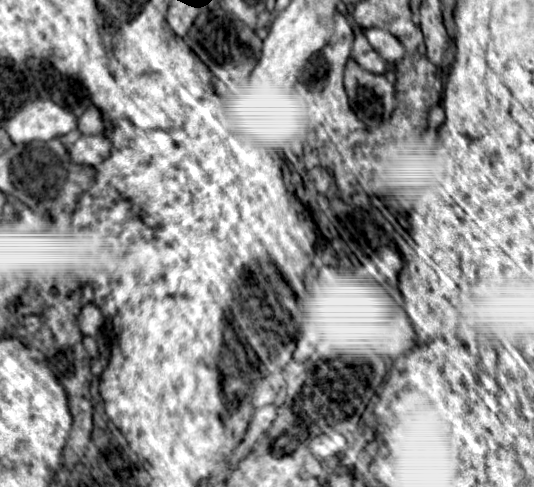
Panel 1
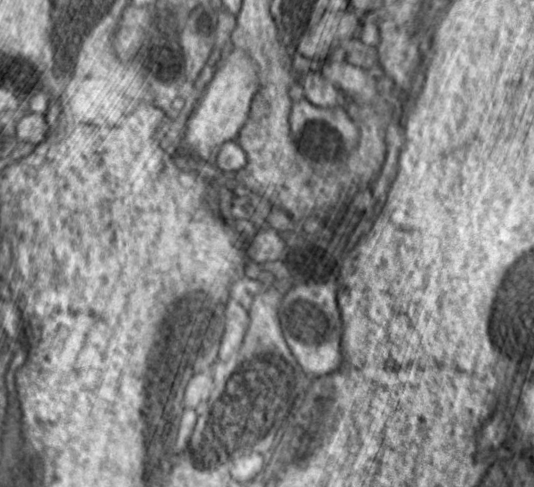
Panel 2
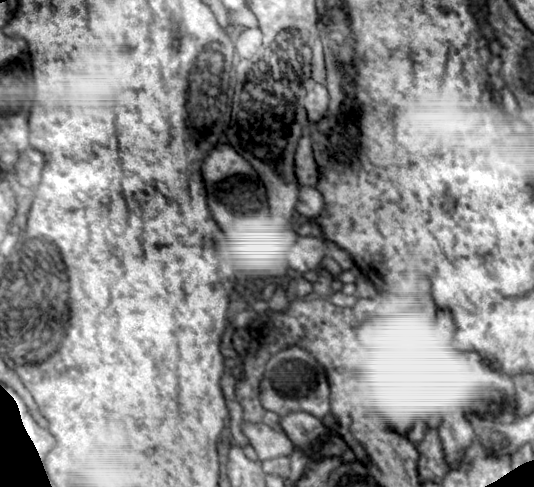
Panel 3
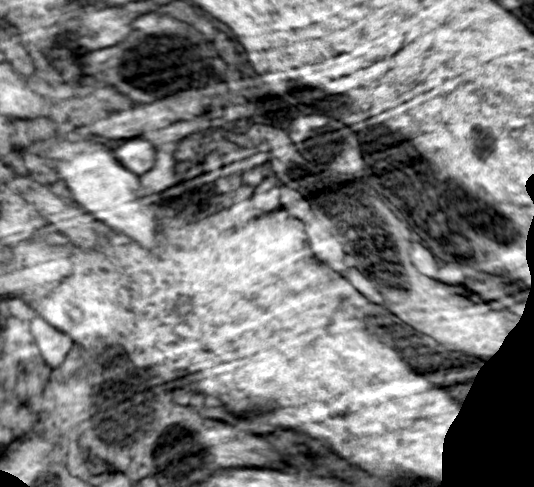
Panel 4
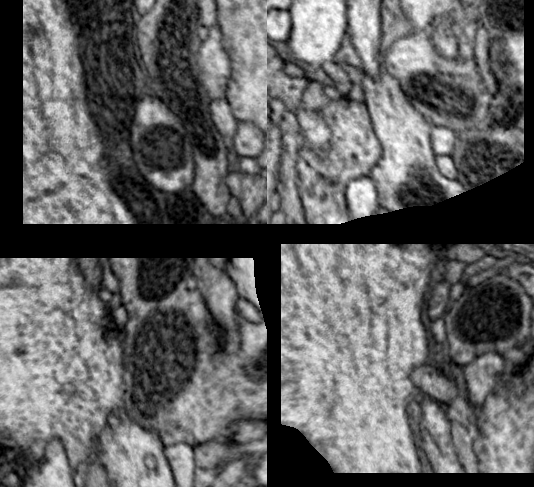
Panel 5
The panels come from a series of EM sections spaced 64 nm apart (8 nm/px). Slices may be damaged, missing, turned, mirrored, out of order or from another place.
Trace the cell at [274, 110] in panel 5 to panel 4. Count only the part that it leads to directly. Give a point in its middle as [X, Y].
[45, 70]

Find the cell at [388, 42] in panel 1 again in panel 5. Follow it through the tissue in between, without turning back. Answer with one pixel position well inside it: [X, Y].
[436, 386]

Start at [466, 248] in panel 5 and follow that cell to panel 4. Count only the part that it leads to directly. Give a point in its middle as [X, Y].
[235, 105]

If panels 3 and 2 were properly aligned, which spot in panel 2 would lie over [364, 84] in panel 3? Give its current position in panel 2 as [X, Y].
[148, 388]

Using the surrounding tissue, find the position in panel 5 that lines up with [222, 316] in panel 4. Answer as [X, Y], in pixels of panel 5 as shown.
[49, 358]

